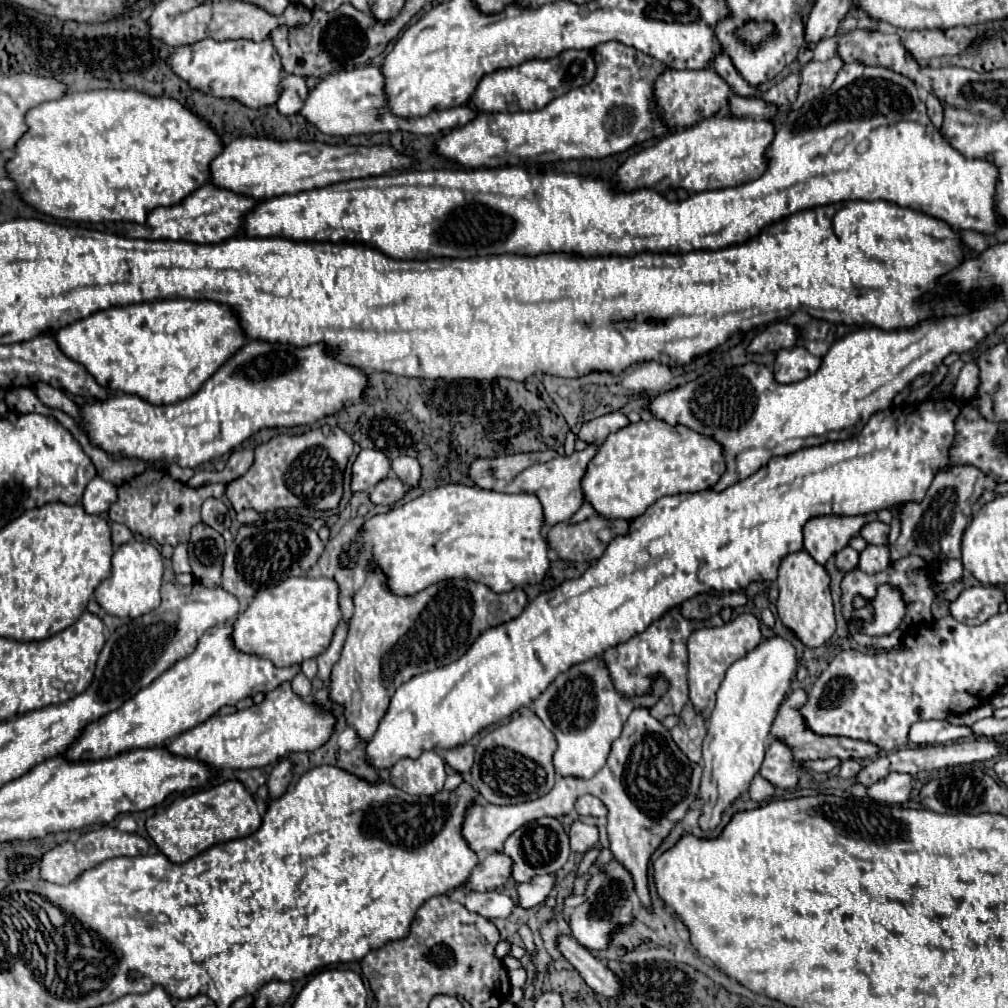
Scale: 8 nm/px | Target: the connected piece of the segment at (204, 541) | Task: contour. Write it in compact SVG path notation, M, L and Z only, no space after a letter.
M196 524L192 528L192 538L188 542L188 558L192 576L206 588L220 586L222 558L224 558L224 538L220 532L208 524Z

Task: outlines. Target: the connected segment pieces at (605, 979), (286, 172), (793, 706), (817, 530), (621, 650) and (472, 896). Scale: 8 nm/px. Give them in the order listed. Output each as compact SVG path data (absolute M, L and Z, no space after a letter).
M560 936L560 950L562 950L562 956L580 972L580 976L586 980L586 984L596 994L602 994L602 996L608 996L608 998L618 998L620 996L622 988L620 988L618 978L614 976L614 972L610 972L606 968L606 964L596 960L574 938Z
M238 138L226 142L222 152L210 164L210 182L216 188L230 190L254 200L266 200L282 194L296 194L312 188L324 188L336 182L380 176L394 168L408 168L412 160L398 154L392 146L328 146L318 142L276 142L258 138Z
M794 690L778 708L778 716L772 724L772 738L782 740L792 752L796 760L816 760L816 758L830 758L830 756L838 756L840 760L848 760L848 758L876 758L878 756L878 746L870 744L870 742L862 742L862 740L852 740L852 738L840 738L840 736L818 736L814 732L810 732L810 728L806 728L806 720L802 720L800 714L800 706L806 704L806 694L804 690Z
M874 512L862 516L814 516L804 526L804 548L816 562L826 564L832 554L848 546L848 540L858 536L860 528L872 520L876 520Z
M670 608L662 618L654 620L650 628L640 632L638 636L632 636L630 640L608 648L602 658L608 664L616 688L626 694L626 696L640 696L646 694L652 680L652 674L664 674L670 682L668 692L650 708L650 714L656 720L664 720L668 714L680 714L684 704L688 702L688 650L686 650L686 640L694 630L702 628L703 624L696 620L684 620L680 616L678 608Z
M486 890L486 892L468 892L464 906L470 912L476 912L484 918L508 918L514 910L514 900L498 890Z

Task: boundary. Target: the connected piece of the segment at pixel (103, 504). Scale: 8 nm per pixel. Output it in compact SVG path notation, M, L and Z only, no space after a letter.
M96 476L94 480L90 480L90 484L84 490L82 508L88 514L104 514L110 508L110 504L114 504L116 498L118 498L116 484L106 482L104 478Z

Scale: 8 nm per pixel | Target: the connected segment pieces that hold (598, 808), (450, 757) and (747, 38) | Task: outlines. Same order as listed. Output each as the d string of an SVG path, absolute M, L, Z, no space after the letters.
M584 794L584 796L580 796L576 800L576 812L578 814L584 814L584 816L598 818L598 816L606 816L608 810L606 810L606 806L602 804L600 798L596 798L592 794Z
M462 744L458 748L450 748L444 752L446 762L460 774L470 772L472 762L474 762L474 746L472 744Z
M748 20L736 30L738 40L748 46L750 50L758 50L764 42L768 42L776 34L776 26L772 22L756 22Z

